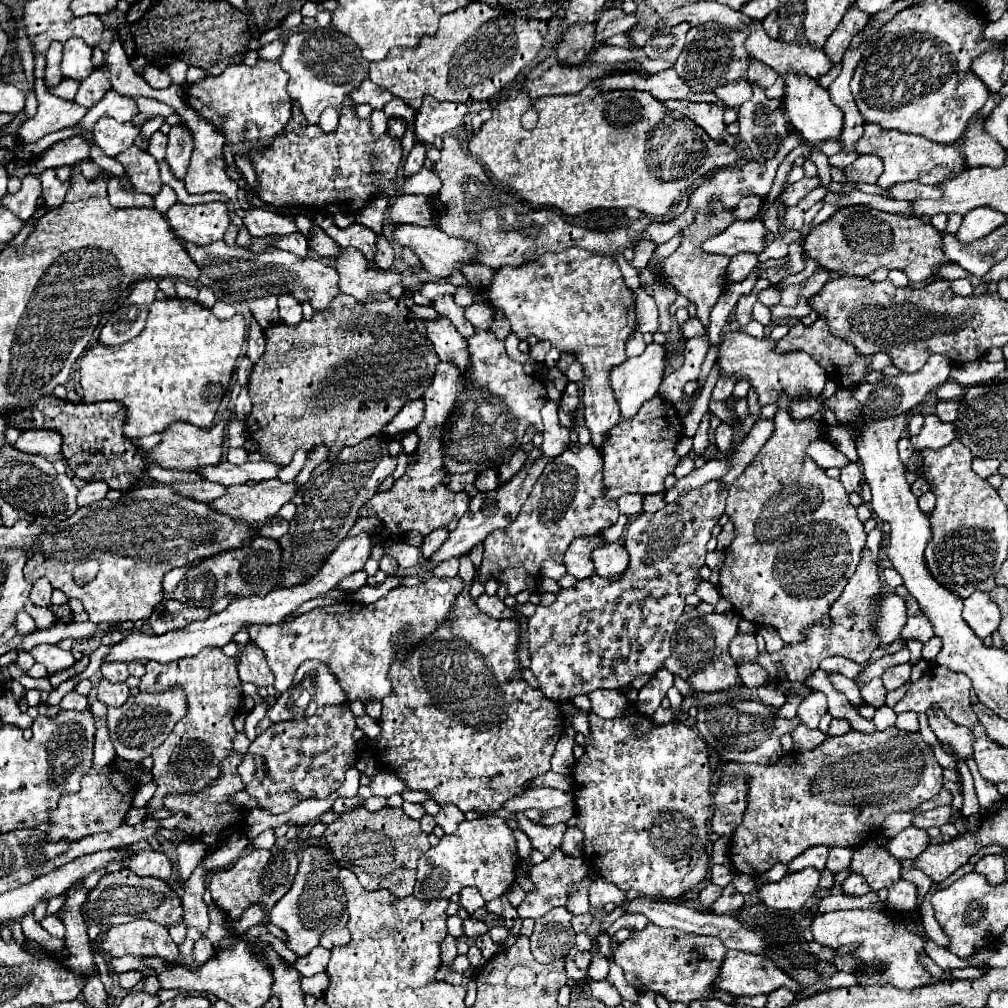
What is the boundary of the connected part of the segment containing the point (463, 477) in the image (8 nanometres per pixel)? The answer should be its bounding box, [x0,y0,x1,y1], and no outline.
[447,472,477,492]

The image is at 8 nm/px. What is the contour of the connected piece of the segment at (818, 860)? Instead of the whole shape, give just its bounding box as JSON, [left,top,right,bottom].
[789,846,829,872]

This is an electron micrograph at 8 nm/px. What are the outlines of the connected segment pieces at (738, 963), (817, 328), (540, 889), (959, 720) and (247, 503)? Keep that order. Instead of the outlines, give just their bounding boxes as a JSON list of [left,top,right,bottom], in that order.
[[715,950,801,996],[777,318,869,390],[517,850,589,920],[893,664,977,728],[211,476,315,522]]

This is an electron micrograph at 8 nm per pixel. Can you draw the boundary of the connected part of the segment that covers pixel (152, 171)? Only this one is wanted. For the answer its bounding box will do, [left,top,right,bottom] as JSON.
[115,144,161,194]

